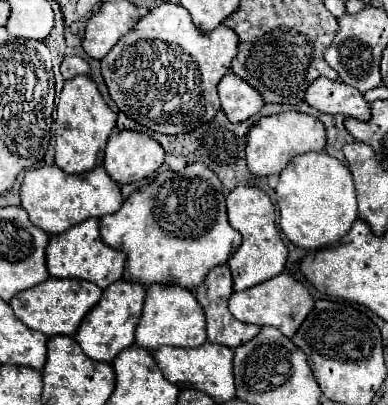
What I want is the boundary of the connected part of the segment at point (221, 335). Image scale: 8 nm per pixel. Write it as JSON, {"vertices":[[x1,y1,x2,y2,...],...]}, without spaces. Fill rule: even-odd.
{"vertices":[[219,264,219,266,211,268,203,286,197,288,197,300,201,302,201,306,205,310,205,318,207,318,207,340,229,346,229,348,237,348,237,346,249,342,259,332,259,326,241,322,229,312,227,302,229,302,231,294,233,294,233,276,231,276,231,270,227,264]]}

